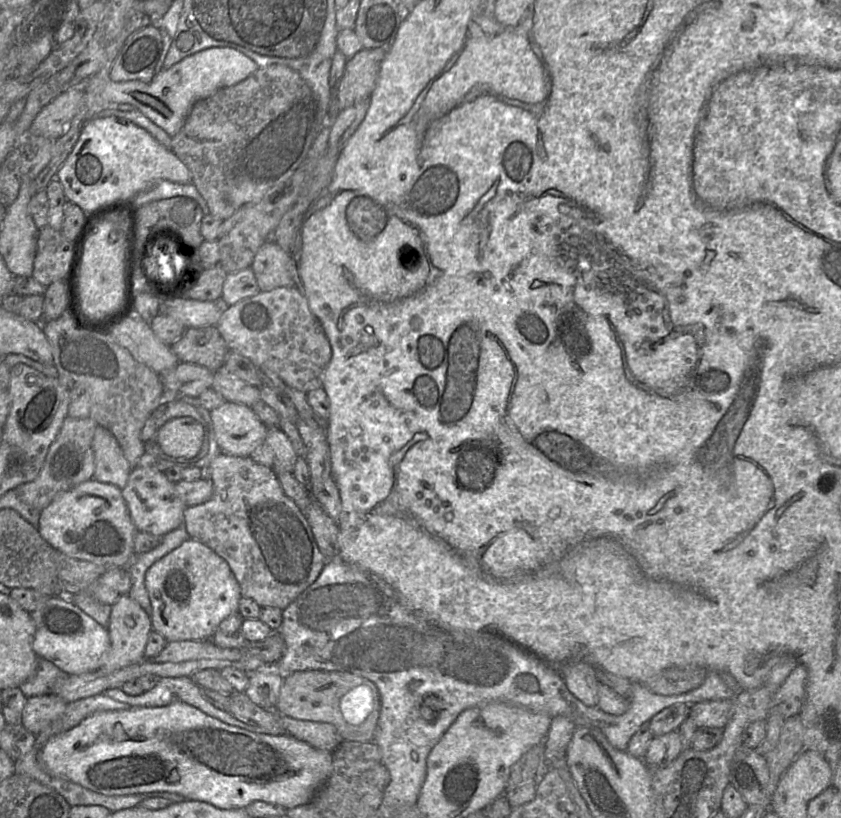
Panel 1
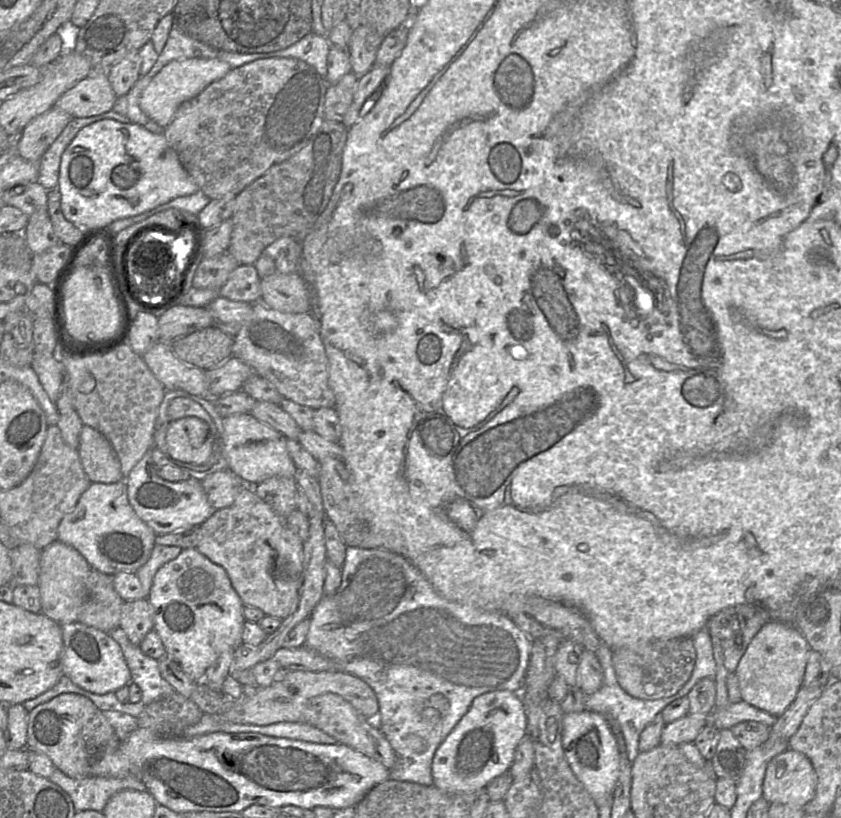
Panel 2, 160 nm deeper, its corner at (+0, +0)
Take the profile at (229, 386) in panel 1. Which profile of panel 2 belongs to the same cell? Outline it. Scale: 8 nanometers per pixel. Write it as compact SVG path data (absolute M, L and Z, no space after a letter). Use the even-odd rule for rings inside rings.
M256 401L251 415L258 421L268 425L285 438L299 441L300 427L280 405L270 402Z

